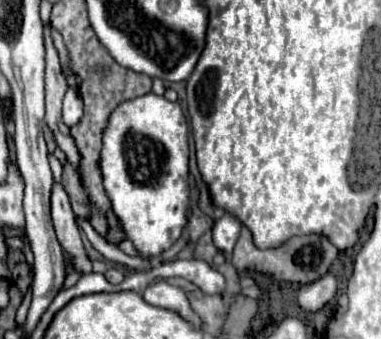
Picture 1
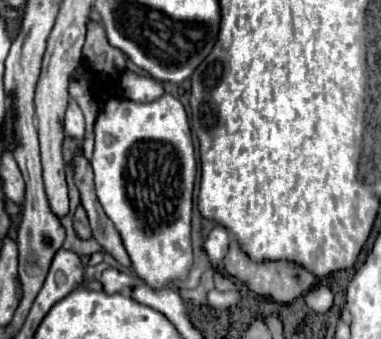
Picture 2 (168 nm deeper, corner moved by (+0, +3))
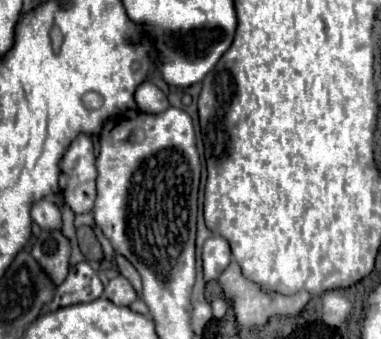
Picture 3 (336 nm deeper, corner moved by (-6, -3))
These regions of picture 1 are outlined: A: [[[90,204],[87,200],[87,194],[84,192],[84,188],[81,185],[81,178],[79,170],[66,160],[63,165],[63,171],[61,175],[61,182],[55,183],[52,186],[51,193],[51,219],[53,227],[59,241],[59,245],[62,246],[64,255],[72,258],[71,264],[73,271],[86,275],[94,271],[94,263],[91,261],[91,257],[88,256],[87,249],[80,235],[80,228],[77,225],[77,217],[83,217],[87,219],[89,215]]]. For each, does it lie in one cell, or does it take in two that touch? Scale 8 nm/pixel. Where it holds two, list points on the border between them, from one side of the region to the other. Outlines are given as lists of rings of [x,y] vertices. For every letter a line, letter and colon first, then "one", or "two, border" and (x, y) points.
A: two, border (61, 182), (72, 211), (77, 216)

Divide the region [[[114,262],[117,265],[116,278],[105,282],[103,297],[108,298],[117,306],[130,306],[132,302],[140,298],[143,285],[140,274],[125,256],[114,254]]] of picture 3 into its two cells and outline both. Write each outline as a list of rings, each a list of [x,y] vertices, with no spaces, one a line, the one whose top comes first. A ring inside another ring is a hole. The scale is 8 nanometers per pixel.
[[[119,253],[114,254],[114,262],[118,268],[117,273],[130,281],[130,284],[135,288],[137,295],[140,296],[143,291],[143,285],[140,274],[138,274],[136,268],[134,268],[132,263],[130,263],[125,256],[121,256]]]
[[[118,273],[114,275],[116,278],[112,278],[110,282],[106,280],[102,296],[108,298],[117,306],[130,306],[140,296],[137,295],[135,288],[124,276]]]

